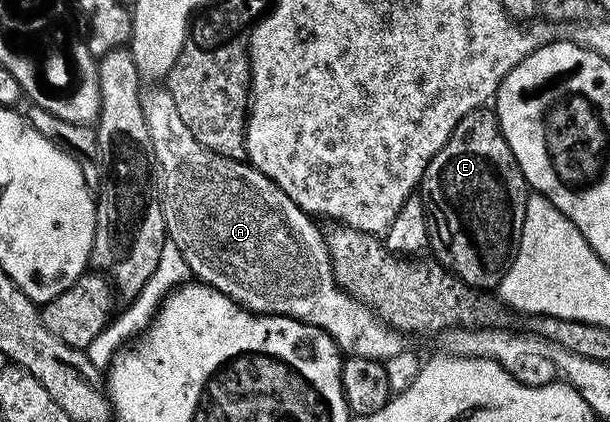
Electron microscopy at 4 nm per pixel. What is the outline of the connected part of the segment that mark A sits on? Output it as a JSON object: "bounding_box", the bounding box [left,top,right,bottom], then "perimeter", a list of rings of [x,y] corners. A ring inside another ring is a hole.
{"bounding_box":[141,88,407,363],"perimeter":[[[168,88],[146,89],[141,103],[143,104],[143,120],[147,120],[147,132],[151,136],[151,144],[153,145],[153,165],[157,172],[157,181],[161,192],[161,211],[163,212],[165,232],[168,241],[173,242],[175,248],[179,248],[179,252],[183,252],[183,260],[187,260],[190,275],[196,281],[223,292],[231,300],[244,306],[246,310],[252,310],[254,314],[278,314],[317,326],[323,332],[327,332],[327,336],[331,336],[333,343],[345,356],[369,357],[371,360],[384,363],[385,359],[396,356],[399,352],[407,349],[406,335],[402,334],[400,330],[393,330],[387,323],[380,321],[369,307],[364,306],[359,299],[352,298],[335,280],[333,261],[329,258],[329,249],[325,247],[323,230],[316,226],[318,223],[310,215],[299,208],[299,204],[295,204],[295,200],[291,200],[291,196],[287,196],[287,192],[283,192],[283,188],[279,188],[271,179],[263,176],[263,172],[259,172],[254,166],[249,165],[248,161],[224,158],[203,148],[203,144],[199,144],[199,140],[195,140],[195,136],[191,136],[191,132],[187,132],[187,124],[183,124],[179,112],[175,109],[175,100],[171,100],[171,92]]]}

